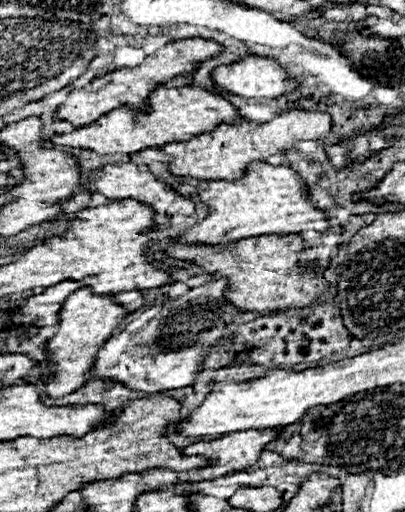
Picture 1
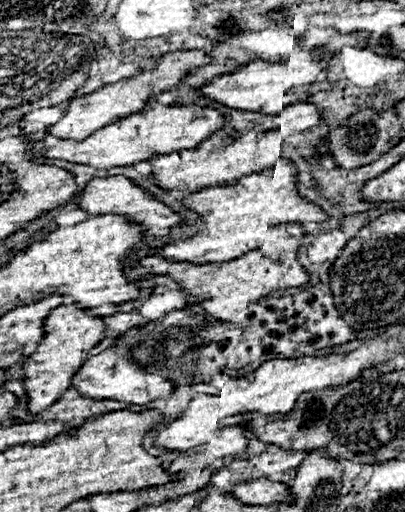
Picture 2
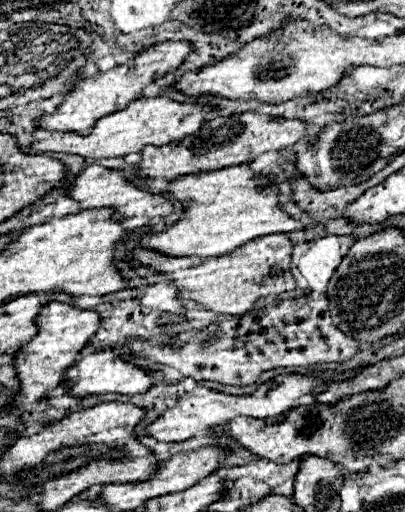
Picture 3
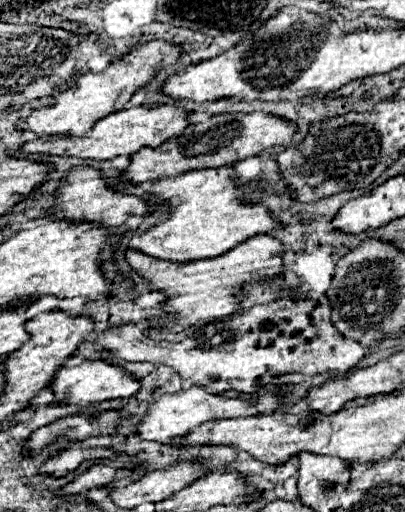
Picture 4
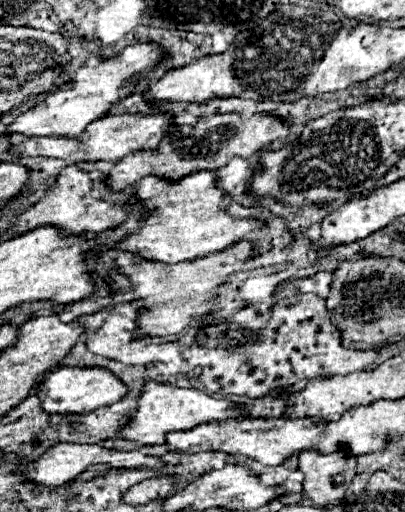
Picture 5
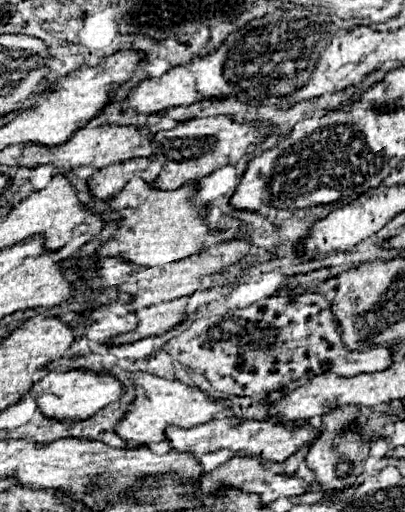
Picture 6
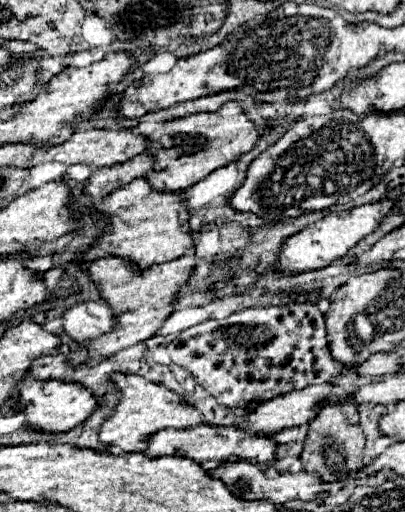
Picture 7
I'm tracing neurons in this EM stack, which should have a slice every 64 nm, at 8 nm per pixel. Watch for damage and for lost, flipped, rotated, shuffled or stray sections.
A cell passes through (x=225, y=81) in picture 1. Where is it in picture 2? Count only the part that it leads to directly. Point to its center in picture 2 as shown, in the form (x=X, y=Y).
(x=270, y=89)

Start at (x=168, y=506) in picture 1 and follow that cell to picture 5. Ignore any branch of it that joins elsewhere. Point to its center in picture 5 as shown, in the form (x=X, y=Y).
(x=233, y=488)

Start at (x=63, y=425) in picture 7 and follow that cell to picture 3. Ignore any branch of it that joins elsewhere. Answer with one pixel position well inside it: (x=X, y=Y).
(x=105, y=372)

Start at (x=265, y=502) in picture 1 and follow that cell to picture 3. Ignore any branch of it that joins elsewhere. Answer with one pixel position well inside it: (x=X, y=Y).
(x=275, y=509)

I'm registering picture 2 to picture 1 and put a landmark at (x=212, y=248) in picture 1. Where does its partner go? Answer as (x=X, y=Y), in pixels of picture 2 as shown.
(x=216, y=261)

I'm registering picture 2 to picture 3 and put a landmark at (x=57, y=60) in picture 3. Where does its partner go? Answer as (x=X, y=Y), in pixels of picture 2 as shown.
(x=54, y=71)

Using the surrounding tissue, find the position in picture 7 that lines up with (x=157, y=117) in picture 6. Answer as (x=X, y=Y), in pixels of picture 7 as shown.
(x=163, y=113)

